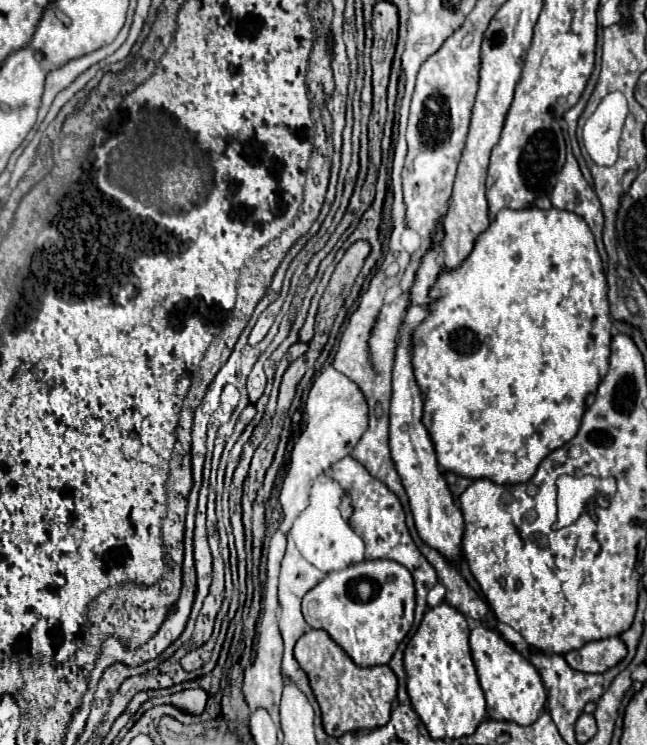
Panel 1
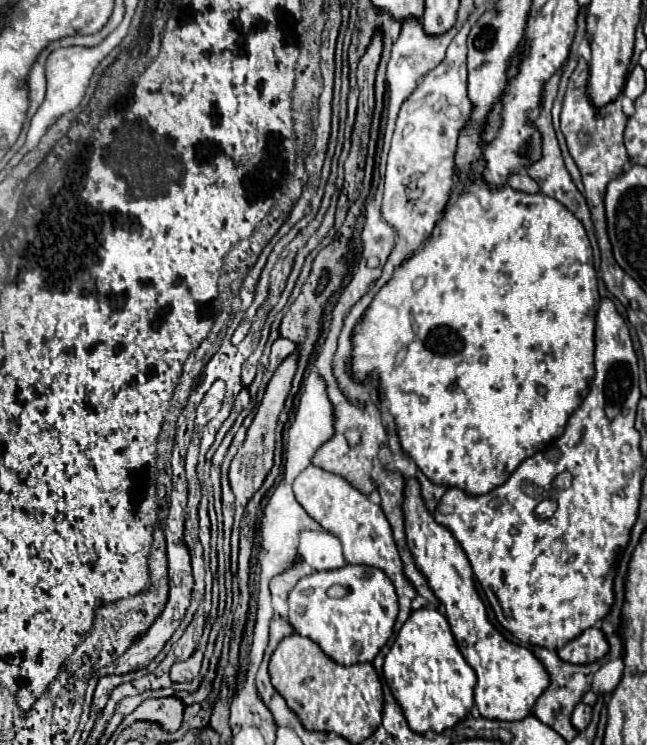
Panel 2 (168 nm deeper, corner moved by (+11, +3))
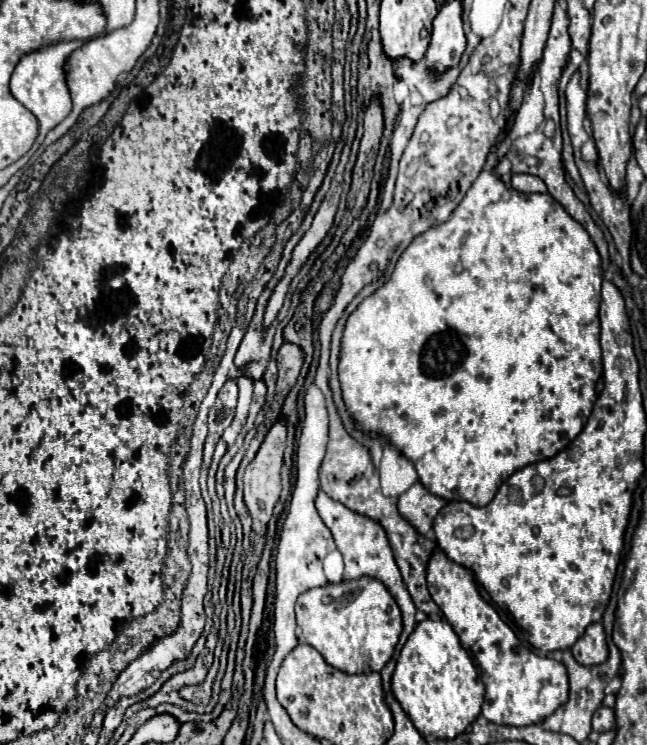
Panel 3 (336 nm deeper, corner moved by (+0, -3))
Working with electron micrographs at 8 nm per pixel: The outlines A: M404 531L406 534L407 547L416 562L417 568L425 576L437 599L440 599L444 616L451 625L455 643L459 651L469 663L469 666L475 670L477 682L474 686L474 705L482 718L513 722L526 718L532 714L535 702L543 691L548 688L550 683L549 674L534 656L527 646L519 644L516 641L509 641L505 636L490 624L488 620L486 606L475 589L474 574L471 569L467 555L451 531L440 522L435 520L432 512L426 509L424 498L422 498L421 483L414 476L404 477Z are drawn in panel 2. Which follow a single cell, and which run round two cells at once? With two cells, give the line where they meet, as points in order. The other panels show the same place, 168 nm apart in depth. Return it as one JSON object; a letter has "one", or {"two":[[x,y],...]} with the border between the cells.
{"A":"one"}

